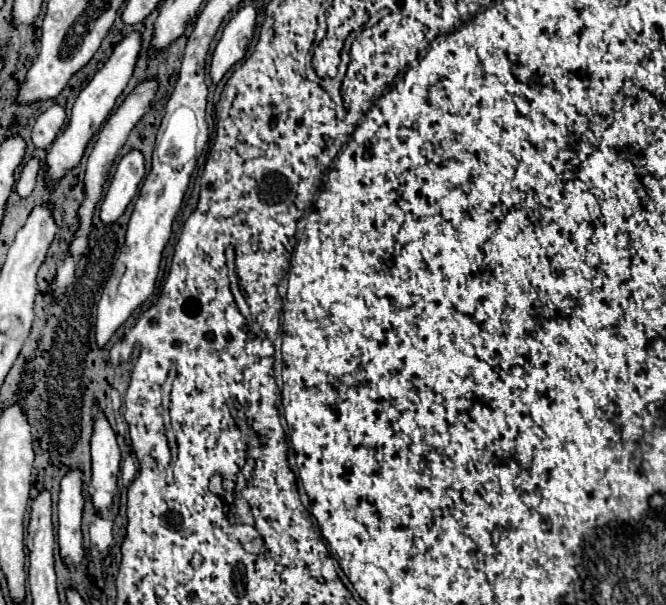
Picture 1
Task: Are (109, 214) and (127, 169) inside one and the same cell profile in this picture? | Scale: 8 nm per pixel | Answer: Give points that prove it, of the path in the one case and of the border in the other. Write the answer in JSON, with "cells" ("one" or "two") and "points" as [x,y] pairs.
{"cells":"one","points":[[117,192]]}

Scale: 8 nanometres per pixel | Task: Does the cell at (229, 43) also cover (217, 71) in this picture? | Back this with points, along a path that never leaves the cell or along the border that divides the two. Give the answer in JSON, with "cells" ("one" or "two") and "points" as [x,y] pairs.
{"cells":"one","points":[[224,57]]}

